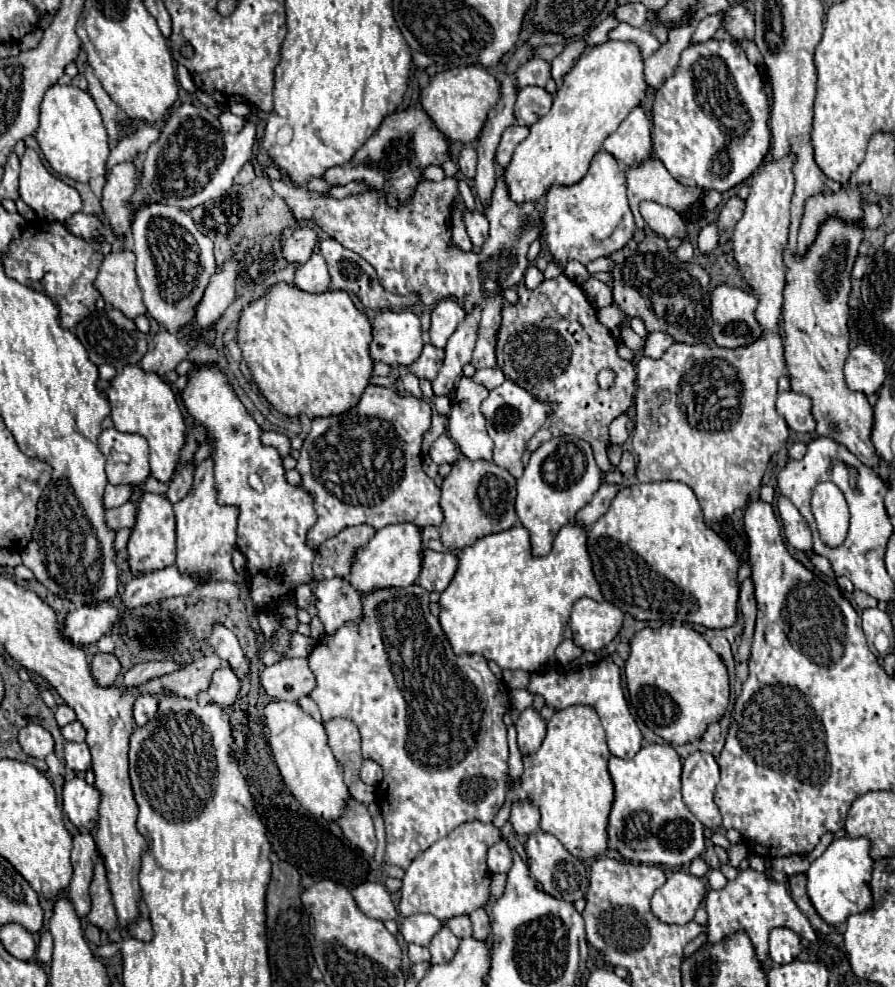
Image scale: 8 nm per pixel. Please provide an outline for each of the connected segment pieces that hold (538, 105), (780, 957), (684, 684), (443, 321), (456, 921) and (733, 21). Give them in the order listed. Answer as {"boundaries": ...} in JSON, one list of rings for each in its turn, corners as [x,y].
{"boundaries":[[[[523,87],[517,93],[517,103],[515,103],[515,119],[517,125],[531,127],[537,119],[549,113],[553,97],[541,89],[541,87]]],[[[777,927],[769,935],[769,957],[775,965],[795,961],[801,953],[801,939],[791,929]]],[[[665,623],[659,629],[645,627],[631,639],[629,659],[625,661],[625,679],[629,689],[629,701],[639,707],[637,713],[645,725],[671,745],[685,745],[699,739],[707,725],[719,721],[729,705],[729,677],[721,657],[709,647],[701,633],[690,623]]],[[[453,299],[439,301],[431,311],[431,329],[429,329],[431,343],[443,349],[447,339],[453,335],[457,321],[461,321],[461,317],[465,317],[465,311],[457,301]]],[[[457,915],[457,917],[451,917],[447,921],[449,929],[455,933],[455,937],[463,939],[463,937],[469,937],[471,935],[471,919],[467,915]]],[[[733,3],[723,19],[723,29],[733,41],[751,41],[755,35],[751,11],[743,3]]]]}

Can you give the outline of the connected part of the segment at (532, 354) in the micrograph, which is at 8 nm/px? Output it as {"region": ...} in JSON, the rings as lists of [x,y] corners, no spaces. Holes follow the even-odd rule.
{"region":[[[565,275],[543,281],[535,289],[517,285],[517,295],[517,303],[503,305],[501,309],[501,327],[495,347],[497,367],[505,373],[505,379],[513,381],[535,399],[555,405],[555,411],[547,415],[541,429],[529,439],[527,451],[533,453],[541,443],[553,437],[575,435],[589,441],[599,469],[607,473],[611,469],[607,457],[609,423],[625,415],[633,405],[635,365],[617,355],[617,343],[609,329],[597,321],[597,313],[583,289]],[[601,369],[609,369],[615,375],[609,389],[601,389],[597,383]]]}

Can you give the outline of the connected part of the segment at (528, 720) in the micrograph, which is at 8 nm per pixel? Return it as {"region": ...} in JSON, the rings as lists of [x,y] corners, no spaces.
{"region":[[[525,709],[517,721],[517,745],[521,755],[533,755],[545,739],[545,723],[537,711]]]}

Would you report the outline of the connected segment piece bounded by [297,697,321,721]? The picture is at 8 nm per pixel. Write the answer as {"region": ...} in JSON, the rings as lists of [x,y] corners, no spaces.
{"region":[[[301,697],[301,699],[297,701],[297,705],[299,705],[307,715],[311,715],[315,721],[321,721],[319,709],[317,709],[317,705],[315,705],[315,701],[313,701],[313,699],[309,699],[309,697]]]}

